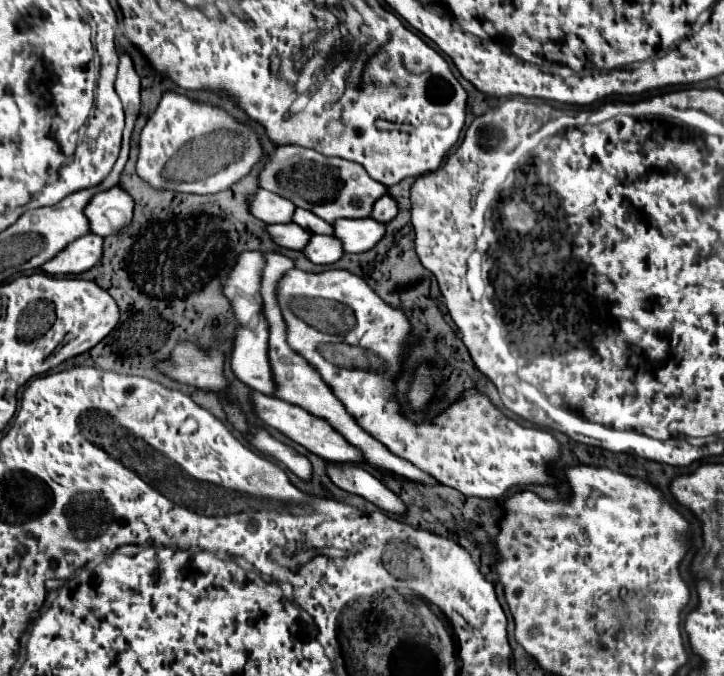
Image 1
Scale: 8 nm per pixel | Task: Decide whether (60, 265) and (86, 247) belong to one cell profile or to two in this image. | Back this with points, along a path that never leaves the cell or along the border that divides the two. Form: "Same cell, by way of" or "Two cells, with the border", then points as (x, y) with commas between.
Same cell, by way of (72, 256)

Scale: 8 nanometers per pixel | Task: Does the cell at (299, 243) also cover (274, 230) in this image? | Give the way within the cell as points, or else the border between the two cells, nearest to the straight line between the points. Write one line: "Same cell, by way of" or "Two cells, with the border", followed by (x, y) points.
Same cell, by way of (298, 242)

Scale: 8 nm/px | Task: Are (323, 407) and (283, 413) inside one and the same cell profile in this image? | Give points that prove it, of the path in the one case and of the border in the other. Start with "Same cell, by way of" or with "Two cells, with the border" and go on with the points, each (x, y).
Two cells, with the border (275, 396), (279, 400), (288, 401), (289, 404), (303, 407), (312, 415), (326, 420), (327, 424), (331, 425), (331, 428), (338, 431)

